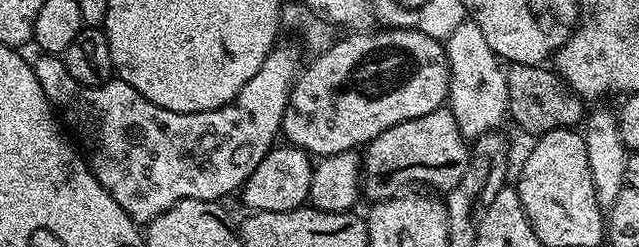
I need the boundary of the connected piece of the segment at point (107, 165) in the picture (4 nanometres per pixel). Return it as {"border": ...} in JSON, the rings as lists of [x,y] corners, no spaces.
{"border":[[[283,42],[276,43],[275,47],[265,58],[261,70],[257,70],[257,74],[253,74],[253,78],[249,78],[249,82],[245,82],[243,89],[223,108],[214,108],[208,112],[174,112],[173,110],[165,110],[161,106],[149,102],[149,98],[137,94],[137,90],[133,90],[133,86],[129,86],[118,78],[112,78],[110,82],[101,86],[85,86],[81,82],[77,82],[77,78],[73,78],[73,74],[69,74],[69,70],[65,70],[62,59],[55,54],[36,55],[37,58],[33,60],[33,67],[37,74],[37,82],[41,82],[41,90],[45,90],[47,101],[61,117],[62,123],[68,129],[71,127],[75,131],[76,137],[74,136],[74,139],[81,145],[82,151],[85,153],[85,159],[90,164],[91,172],[97,178],[97,182],[101,182],[101,186],[105,186],[105,190],[109,190],[109,194],[113,194],[113,202],[117,202],[117,206],[121,206],[121,210],[125,210],[125,214],[129,214],[136,224],[146,226],[151,223],[153,218],[157,218],[165,210],[169,210],[169,206],[173,206],[182,200],[197,198],[198,200],[222,201],[224,199],[223,196],[229,195],[230,192],[238,193],[242,189],[244,182],[249,178],[249,174],[253,174],[253,170],[257,170],[257,162],[261,162],[261,158],[265,158],[265,154],[276,147],[278,140],[275,139],[280,139],[283,115],[291,97],[291,89],[295,87],[296,79],[301,71],[298,54],[298,50],[293,45],[283,44]]]}

